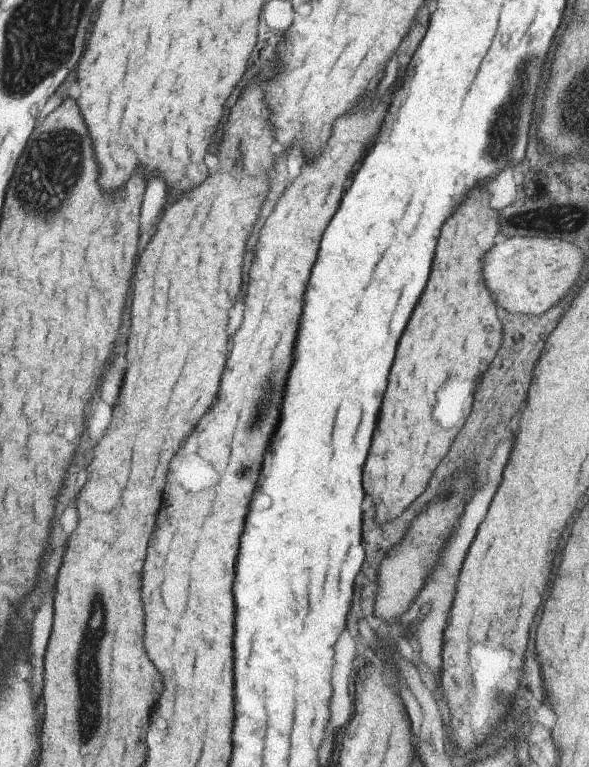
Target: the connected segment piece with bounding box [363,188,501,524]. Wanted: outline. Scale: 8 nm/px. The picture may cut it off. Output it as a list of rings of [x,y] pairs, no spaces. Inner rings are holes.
[[[481,188],[473,190],[441,228],[427,284],[417,300],[417,306],[411,312],[411,318],[395,350],[387,390],[381,402],[369,454],[363,466],[363,490],[373,502],[379,524],[391,522],[393,518],[401,516],[401,512],[425,490],[433,470],[447,454],[449,444],[461,430],[471,408],[471,400],[459,400],[459,386],[465,384],[465,390],[469,390],[467,394],[471,394],[479,382],[479,376],[485,372],[485,368],[497,354],[501,342],[499,320],[495,314],[495,304],[491,302],[489,292],[485,290],[479,274],[479,258],[494,245],[495,240],[501,239],[498,230],[497,214],[489,208],[487,194]]]

